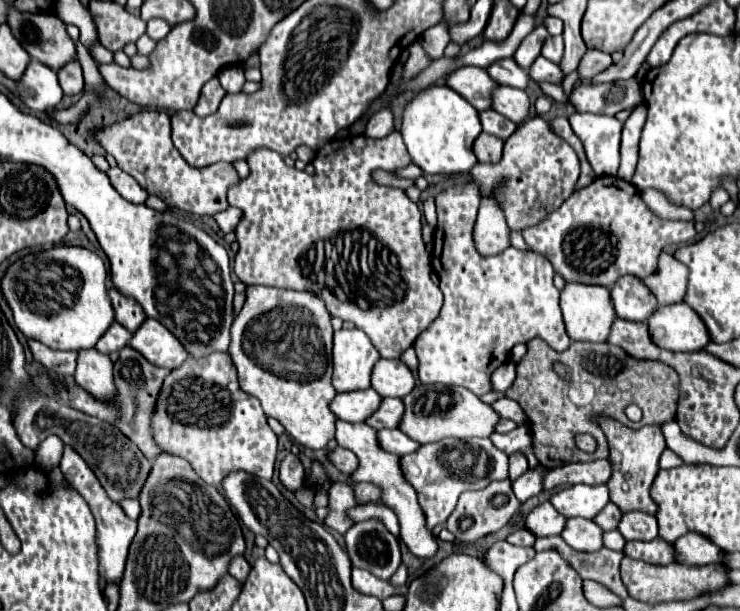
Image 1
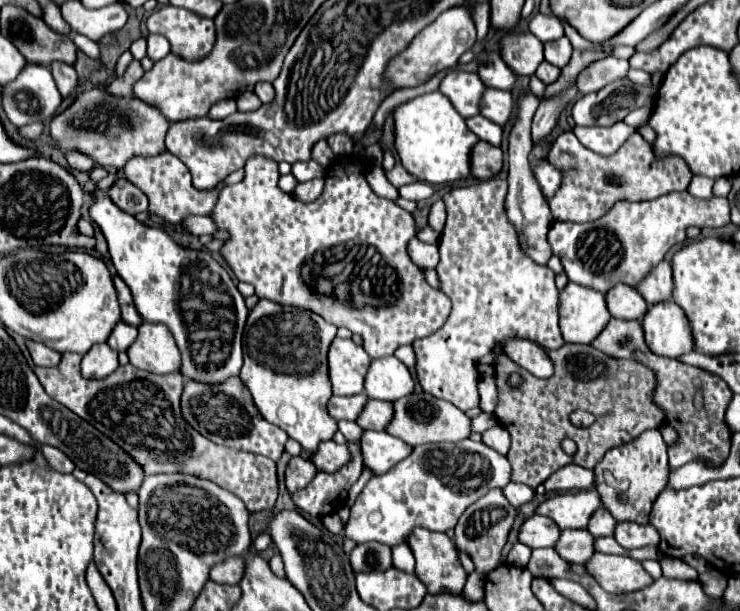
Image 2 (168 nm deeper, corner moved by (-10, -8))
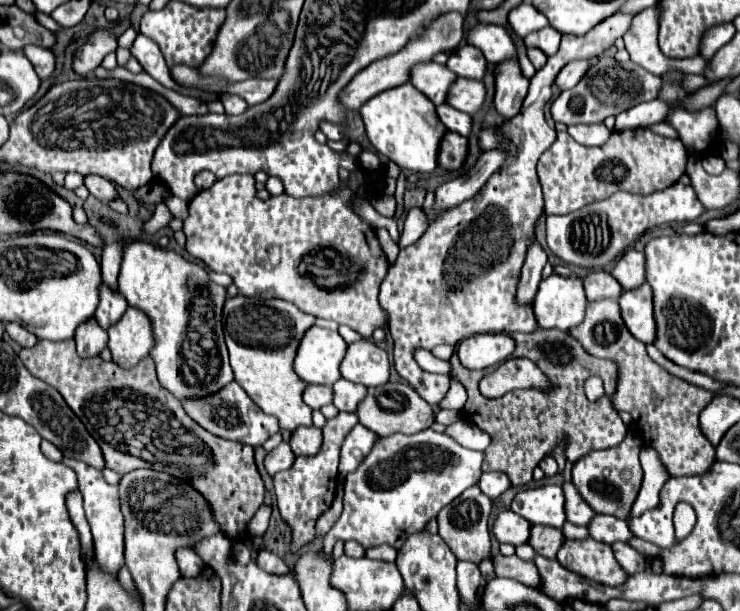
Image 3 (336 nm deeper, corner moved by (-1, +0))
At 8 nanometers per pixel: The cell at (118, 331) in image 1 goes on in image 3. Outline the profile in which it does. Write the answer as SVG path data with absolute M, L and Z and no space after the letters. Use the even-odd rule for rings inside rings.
M102 284L102 296L100 296L100 304L98 304L98 312L96 312L96 322L108 330L110 326L114 326L126 312L128 304L126 300L122 300L122 294L118 292L112 292L110 294L110 288L106 288Z

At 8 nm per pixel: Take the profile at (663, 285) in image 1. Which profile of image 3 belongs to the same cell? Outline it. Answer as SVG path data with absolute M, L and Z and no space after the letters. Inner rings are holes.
M630 248L612 268L612 276L622 284L624 290L634 290L646 282L646 258L642 252Z

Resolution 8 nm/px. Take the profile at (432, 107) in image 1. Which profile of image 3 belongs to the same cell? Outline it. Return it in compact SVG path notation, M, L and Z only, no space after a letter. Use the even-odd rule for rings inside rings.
M410 82L396 86L392 90L384 90L378 96L370 98L360 108L360 114L372 146L386 158L394 160L400 168L410 172L422 172L422 174L434 172L438 168L440 142L448 130L440 122L432 100L428 100Z

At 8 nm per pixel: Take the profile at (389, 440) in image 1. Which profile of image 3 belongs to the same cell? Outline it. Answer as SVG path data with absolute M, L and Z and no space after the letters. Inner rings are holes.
M356 424L344 440L342 456L340 456L340 476L346 476L358 468L358 464L370 454L374 444L378 442L378 434L370 432L366 426Z

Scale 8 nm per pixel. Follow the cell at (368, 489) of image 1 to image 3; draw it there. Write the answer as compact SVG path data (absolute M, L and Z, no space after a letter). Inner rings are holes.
M436 430L394 434L380 438L370 456L344 482L344 512L324 536L326 554L336 540L356 540L364 548L390 544L402 548L406 536L422 532L438 512L482 476L484 452L460 446L452 436Z

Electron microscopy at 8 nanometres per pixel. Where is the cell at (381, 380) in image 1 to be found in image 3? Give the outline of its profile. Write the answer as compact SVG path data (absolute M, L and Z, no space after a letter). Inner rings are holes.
M358 340L348 346L342 360L342 376L366 388L382 386L390 380L388 354L372 340Z

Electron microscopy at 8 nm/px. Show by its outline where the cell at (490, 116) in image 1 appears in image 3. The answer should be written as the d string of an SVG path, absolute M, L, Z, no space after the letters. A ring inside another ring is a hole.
M448 104L438 106L438 118L452 132L458 132L462 136L470 136L472 134L472 116L464 114L464 112L448 106Z

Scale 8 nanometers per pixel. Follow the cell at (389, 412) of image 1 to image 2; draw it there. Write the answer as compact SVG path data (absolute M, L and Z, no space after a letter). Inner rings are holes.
M367 400L359 420L355 420L363 430L385 430L393 418L393 404L381 400Z

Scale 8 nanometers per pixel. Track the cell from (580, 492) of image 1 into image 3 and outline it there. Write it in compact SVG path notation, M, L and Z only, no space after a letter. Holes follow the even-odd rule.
M540 486L518 492L510 508L532 524L562 528L566 522L564 500L562 486Z

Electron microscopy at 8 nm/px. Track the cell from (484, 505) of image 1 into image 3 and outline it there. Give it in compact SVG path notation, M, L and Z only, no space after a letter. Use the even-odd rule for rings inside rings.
M478 486L466 490L458 500L452 500L442 512L438 514L440 538L450 546L458 560L468 560L480 564L484 558L490 558L490 530L488 530L488 516L492 510L492 498L488 498Z

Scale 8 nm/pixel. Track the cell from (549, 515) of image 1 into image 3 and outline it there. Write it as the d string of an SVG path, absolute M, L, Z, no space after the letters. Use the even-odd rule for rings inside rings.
M504 510L496 518L492 532L494 532L494 536L500 542L508 542L508 544L520 546L520 544L528 542L530 528L532 528L532 524L528 520L522 520L522 516L518 516L512 510Z

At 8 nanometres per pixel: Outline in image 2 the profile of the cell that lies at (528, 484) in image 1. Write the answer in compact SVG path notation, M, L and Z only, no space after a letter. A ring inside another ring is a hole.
M509 482L507 486L503 486L503 494L515 508L519 508L521 504L525 504L533 498L533 490L527 488L525 484L517 484L517 482Z

